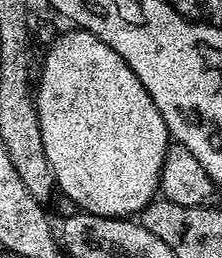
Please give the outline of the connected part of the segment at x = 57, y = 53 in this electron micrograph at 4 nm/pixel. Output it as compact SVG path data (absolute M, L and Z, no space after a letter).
M63 30L58 38L45 48L46 60L42 63L42 76L39 79L37 76L36 79L36 106L40 121L40 137L44 137L44 153L48 157L48 165L52 165L57 190L61 194L72 197L79 212L96 214L102 218L125 219L137 216L159 194L160 169L164 165L166 148L172 142L170 130L164 125L164 117L160 117L160 109L156 109L156 101L152 101L152 97L148 97L148 89L144 89L144 85L140 85L140 77L136 77L136 73L132 73L132 69L124 61L124 57L120 57L120 53L116 53L116 49L104 45L104 41L100 41L100 37L96 37L91 31L69 30Z

